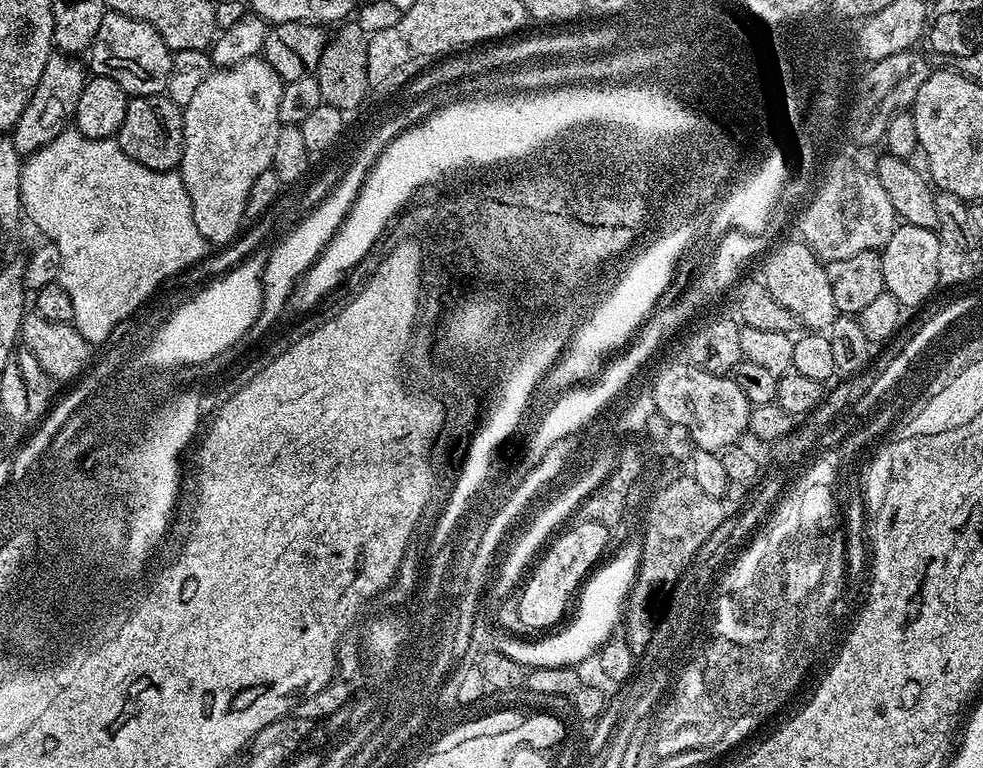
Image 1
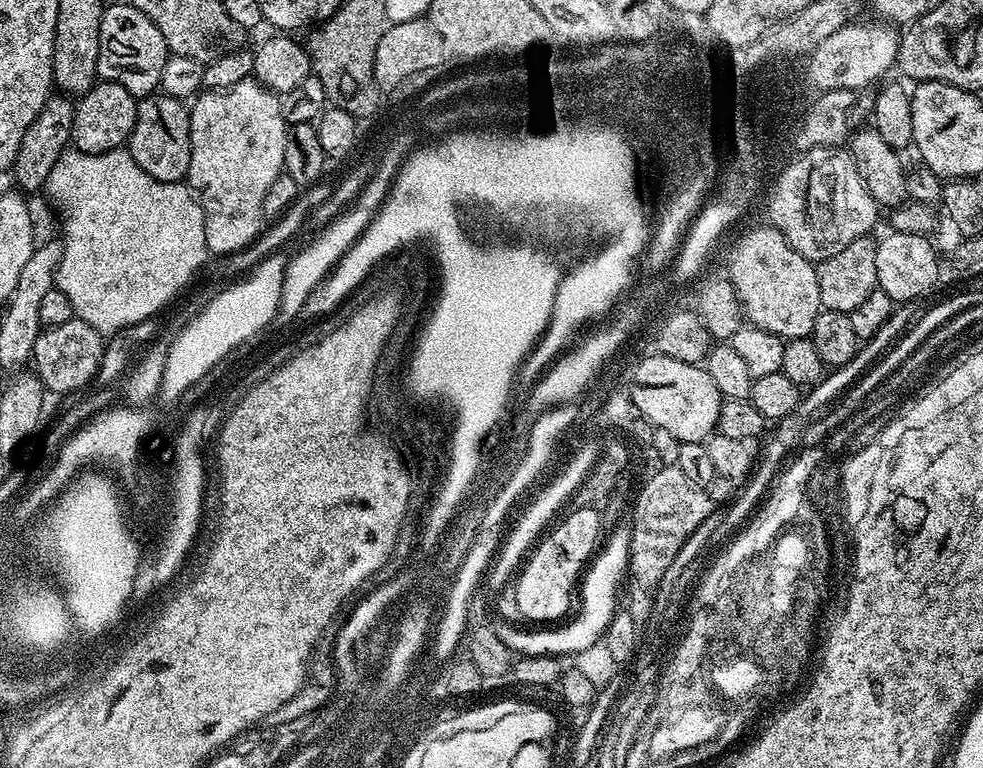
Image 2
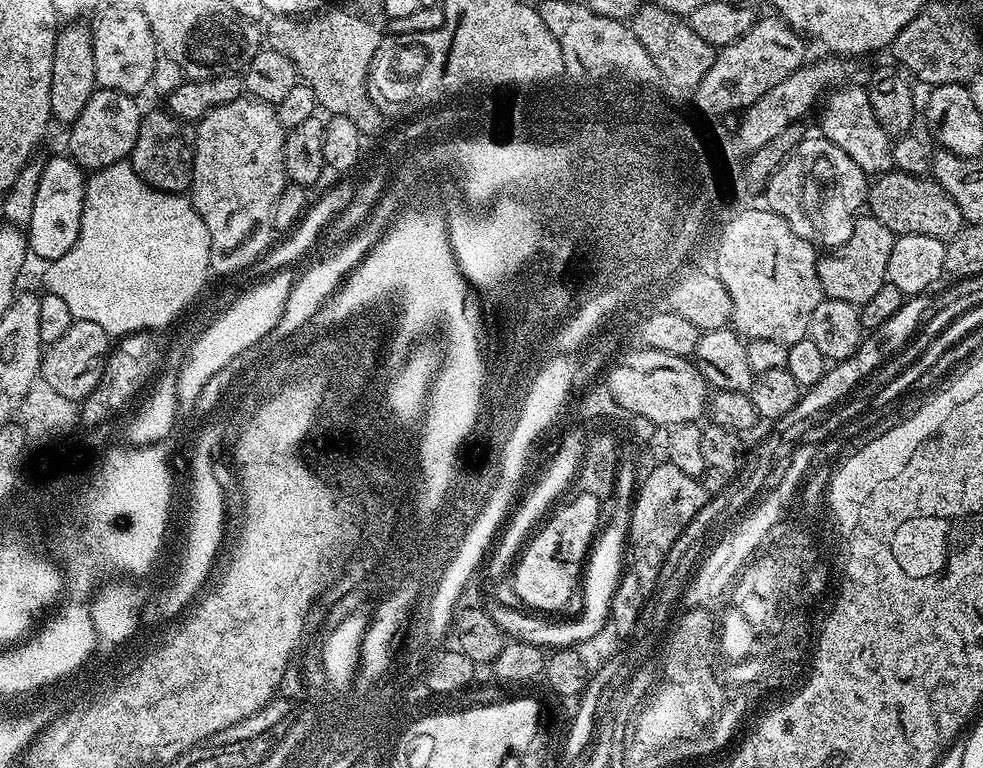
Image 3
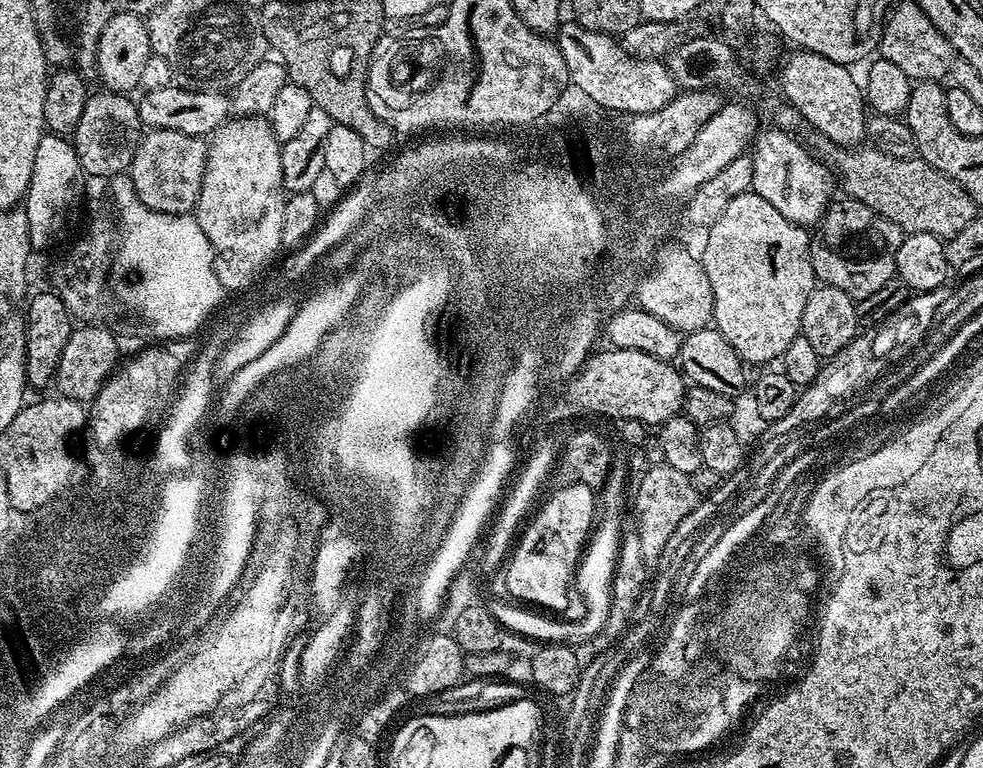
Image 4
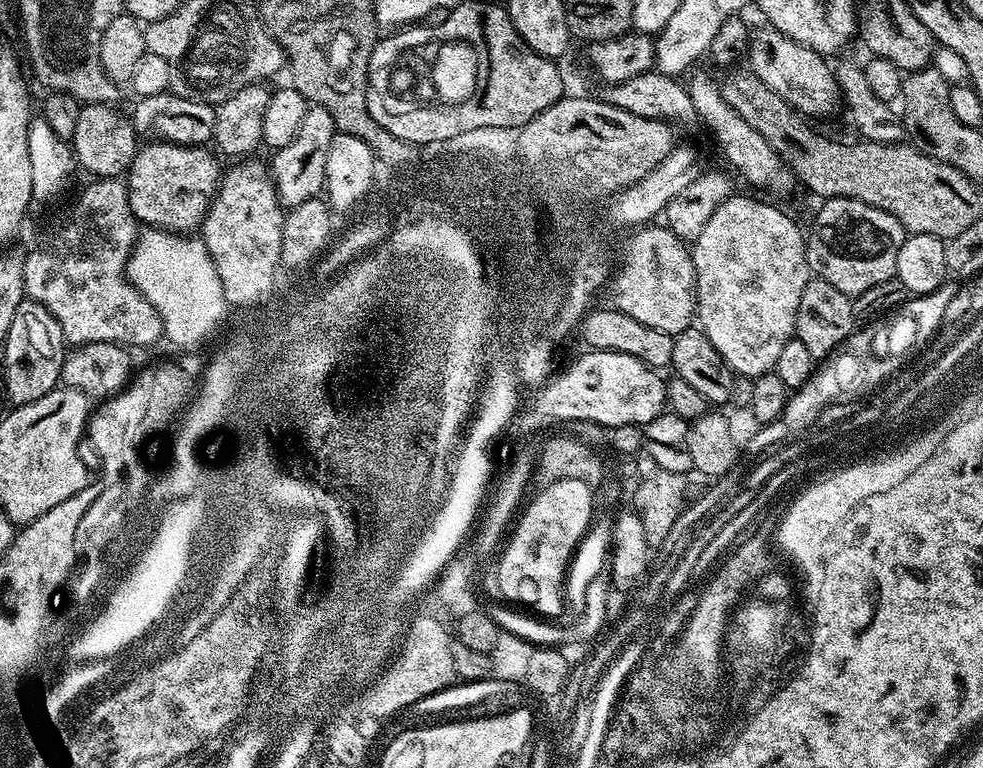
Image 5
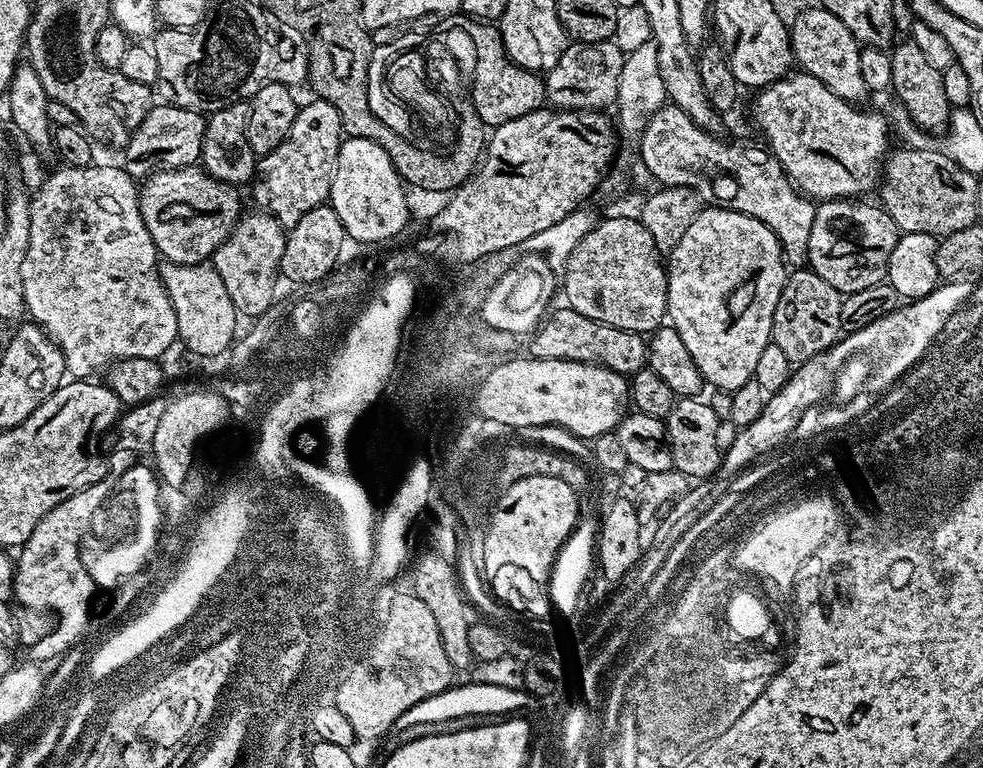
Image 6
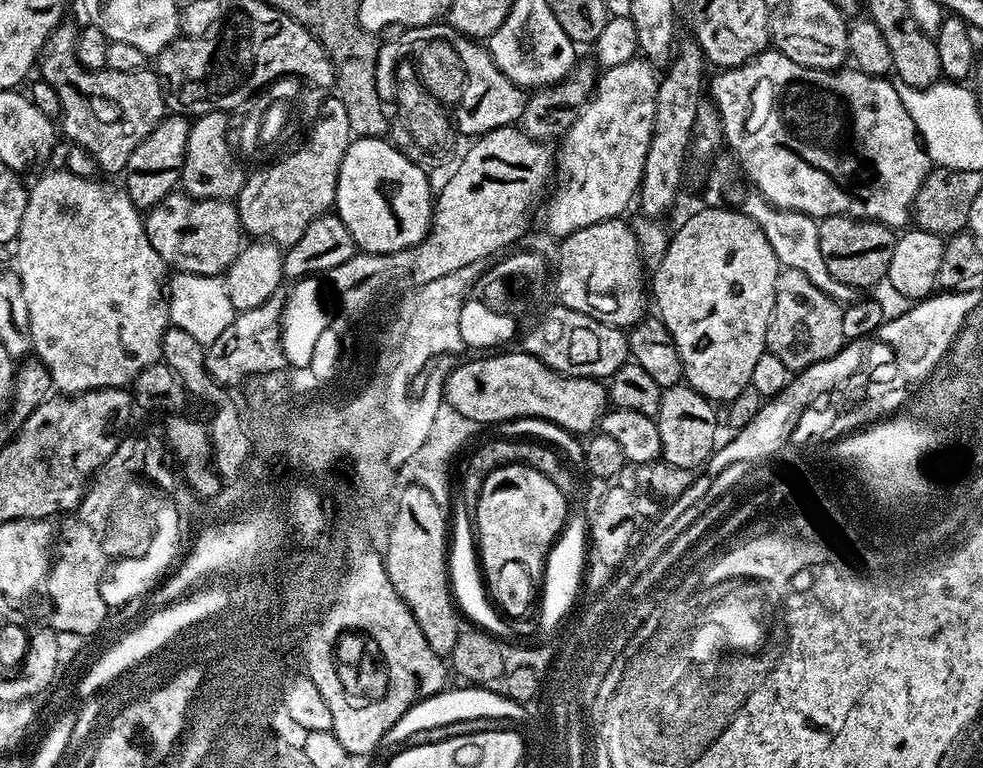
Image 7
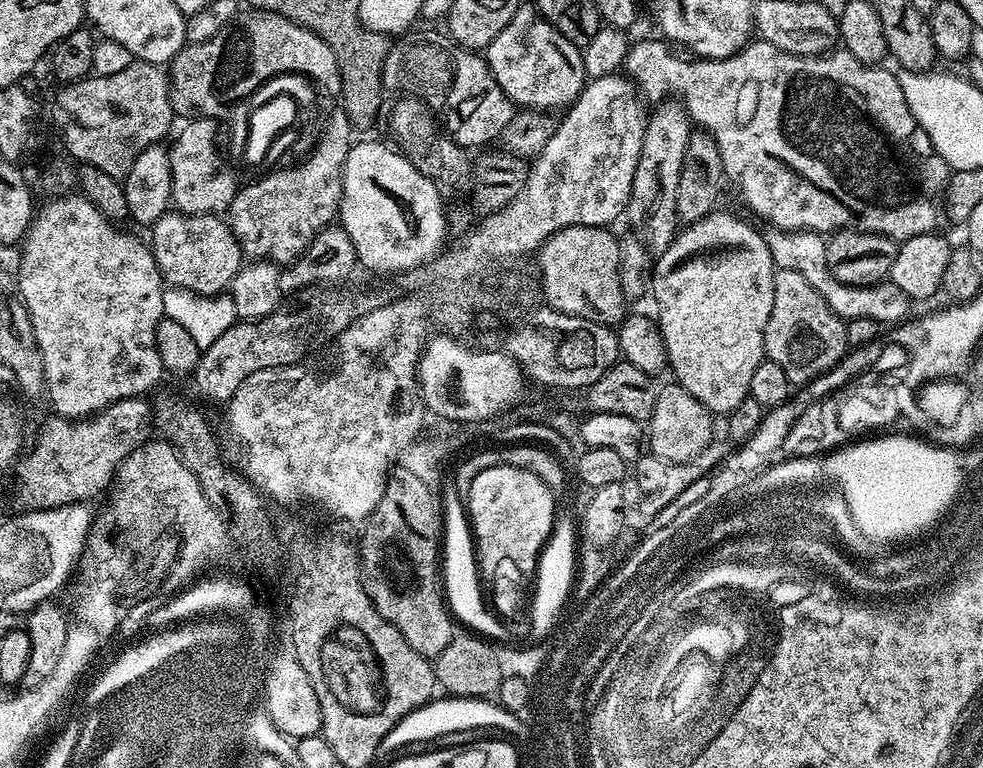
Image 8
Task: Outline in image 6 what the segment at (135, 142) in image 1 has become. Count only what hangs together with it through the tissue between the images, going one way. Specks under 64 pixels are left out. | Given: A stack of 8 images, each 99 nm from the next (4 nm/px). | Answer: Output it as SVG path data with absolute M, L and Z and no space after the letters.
M203 167L162 168L143 177L139 185L140 213L157 253L172 264L211 261L242 215L241 189L209 176Z

